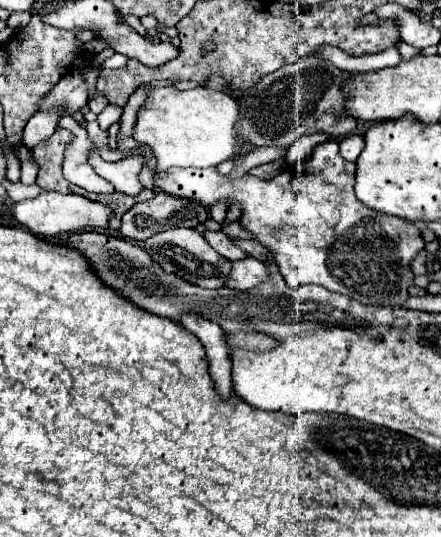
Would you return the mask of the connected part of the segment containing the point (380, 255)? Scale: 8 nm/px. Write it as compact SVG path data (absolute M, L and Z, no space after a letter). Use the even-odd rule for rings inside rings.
M335 141L317 145L307 161L291 165L269 181L251 173L229 179L217 169L197 167L171 169L167 179L159 179L155 159L153 175L161 191L199 201L205 207L213 207L219 201L225 201L227 207L239 203L239 223L255 235L255 241L271 249L289 287L315 283L367 305L403 307L407 301L407 291L415 277L411 261L425 243L415 237L409 221L379 213L357 201L353 193L355 163L339 155Z

